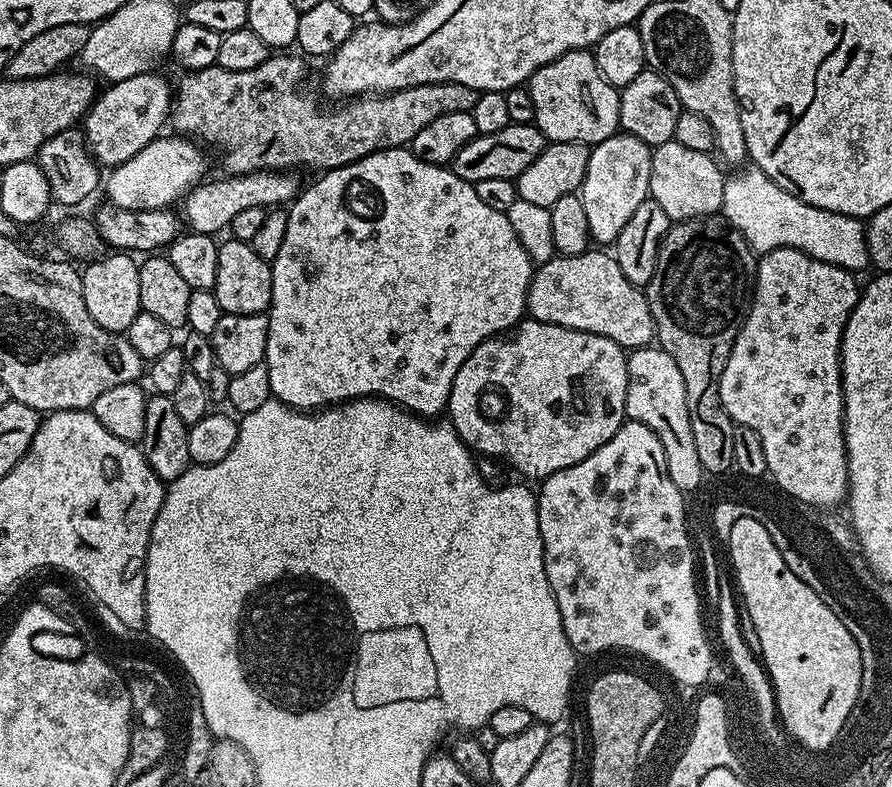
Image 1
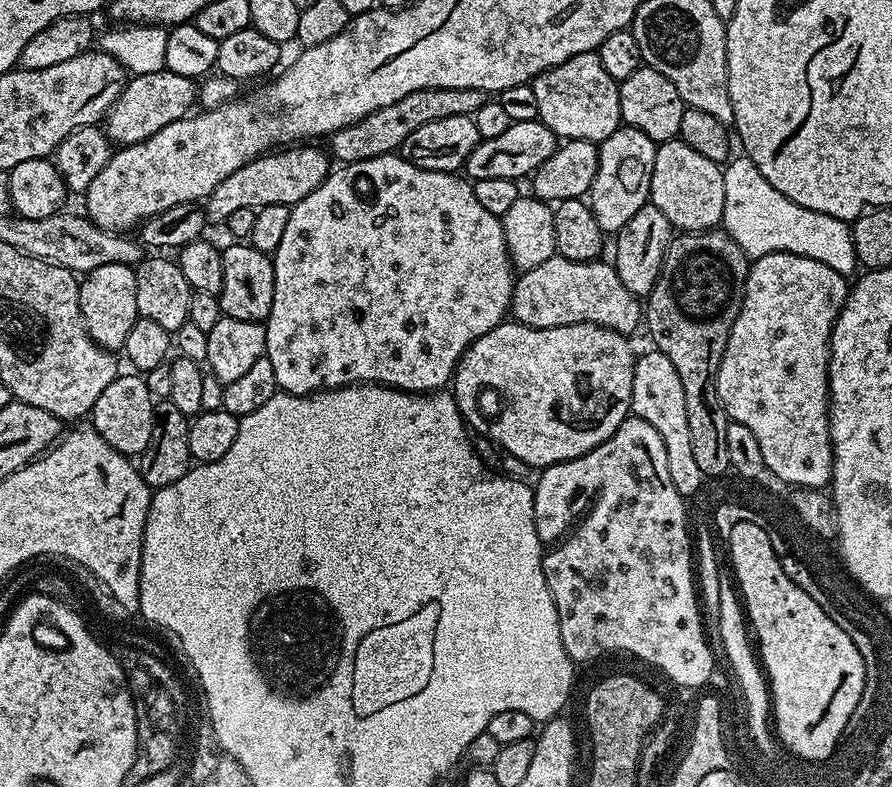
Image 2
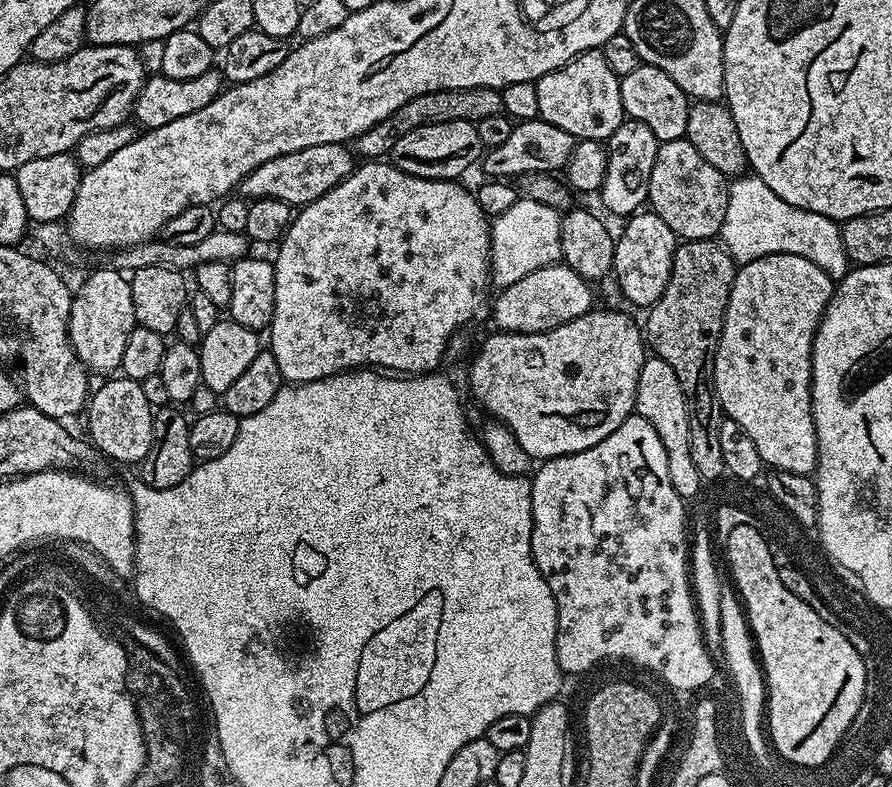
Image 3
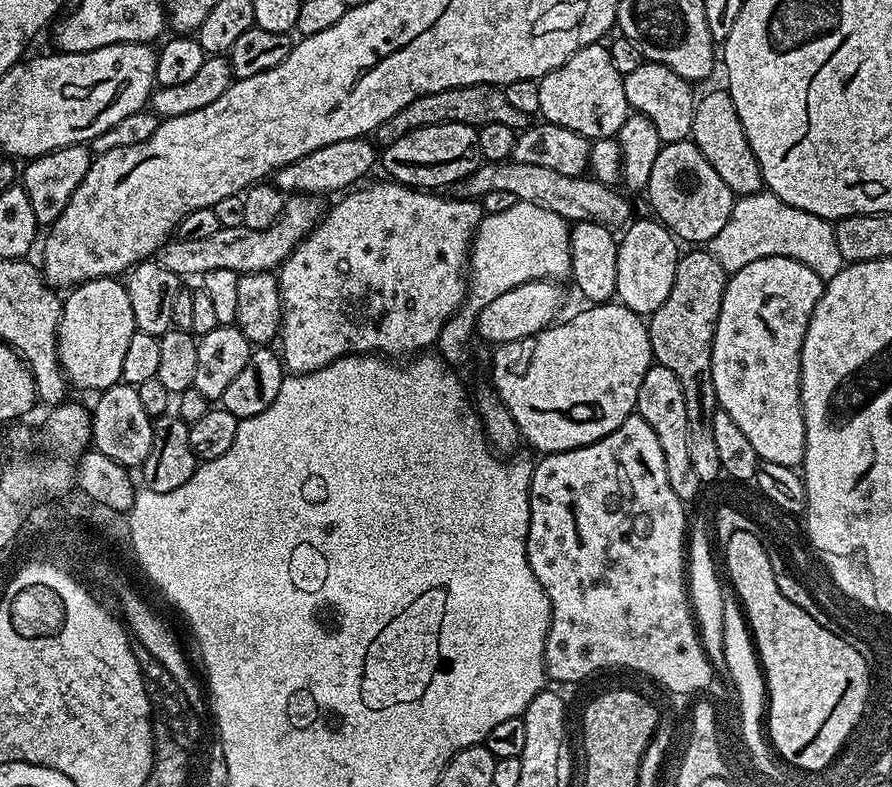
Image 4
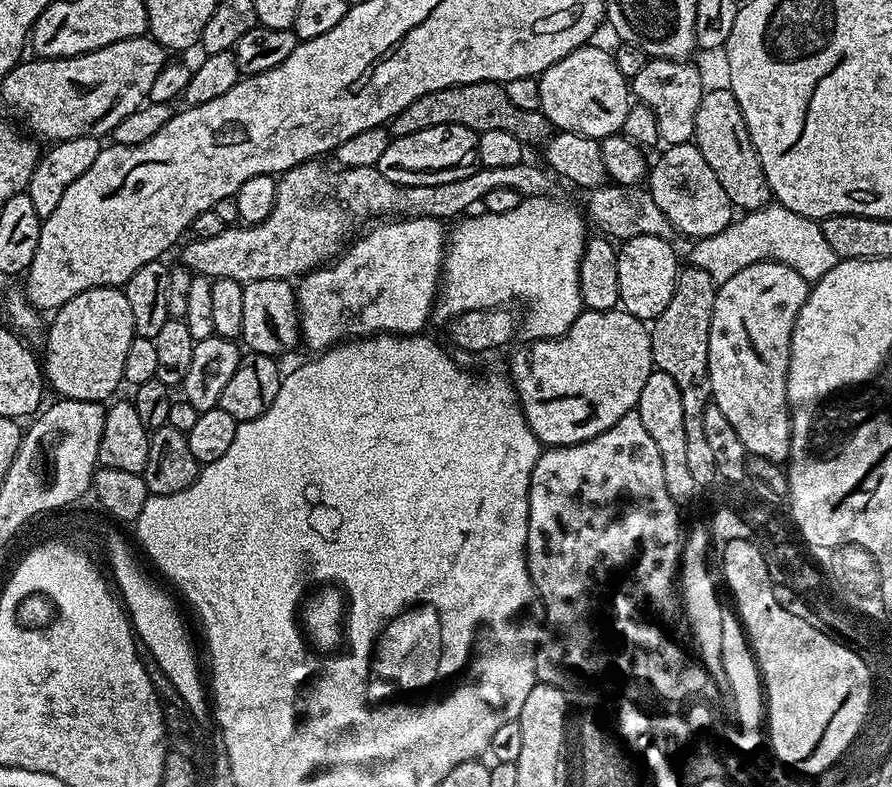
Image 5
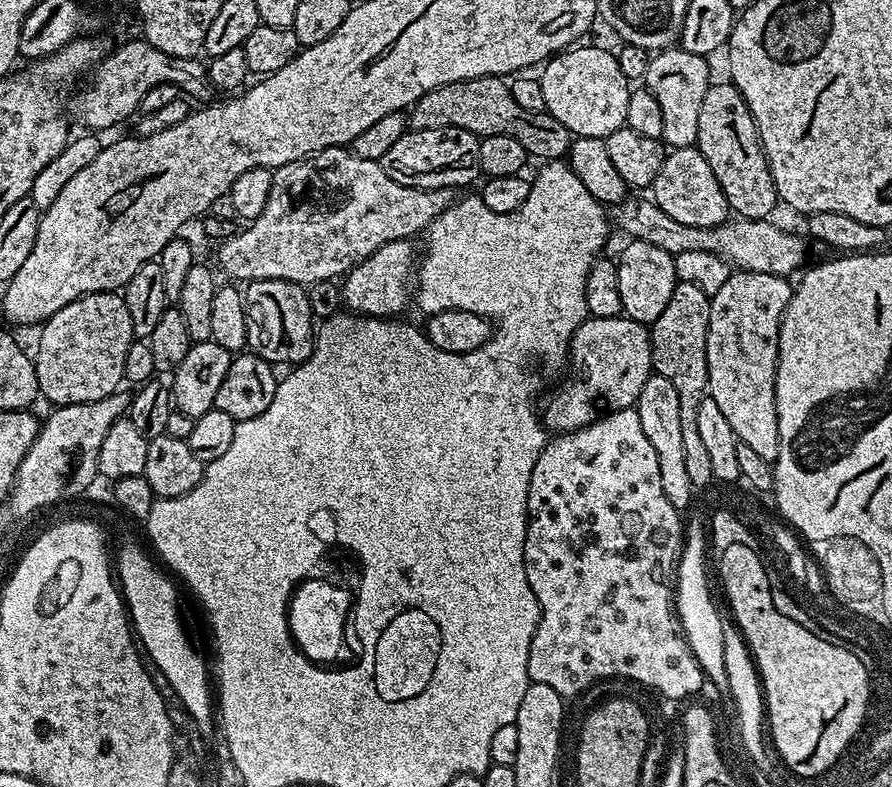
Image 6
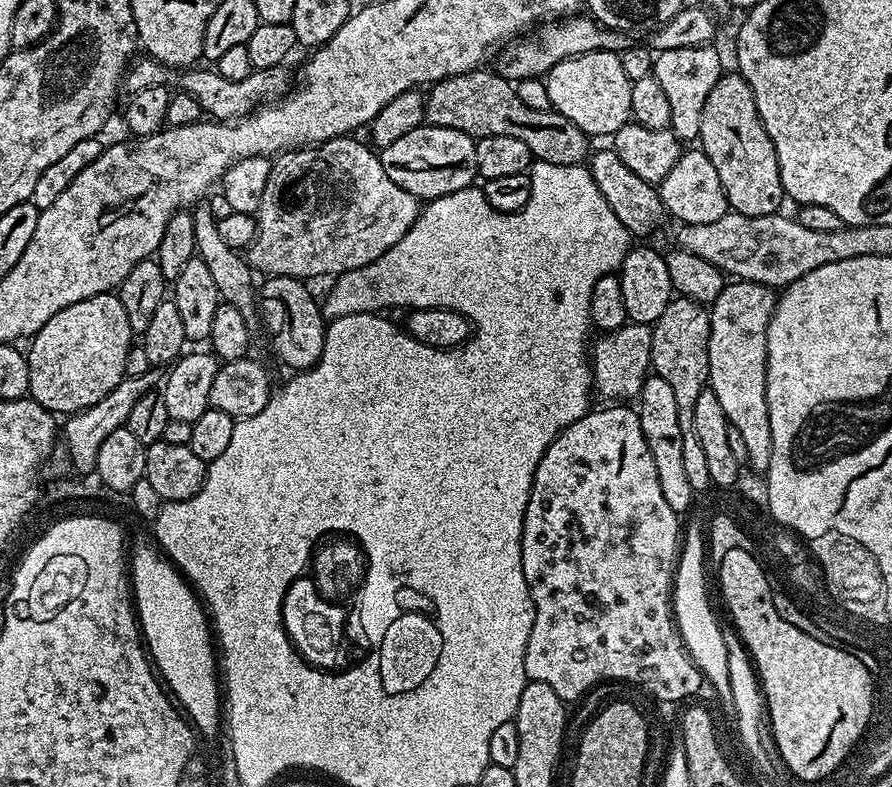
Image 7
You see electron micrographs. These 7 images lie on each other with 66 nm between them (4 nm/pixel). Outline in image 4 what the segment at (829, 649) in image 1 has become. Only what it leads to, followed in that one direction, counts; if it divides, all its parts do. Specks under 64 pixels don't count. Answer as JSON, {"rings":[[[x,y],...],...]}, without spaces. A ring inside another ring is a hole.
{"rings":[[[752,536],[735,540],[731,558],[738,561],[734,582],[739,585],[742,598],[748,605],[750,623],[756,624],[757,653],[766,681],[771,747],[781,761],[796,760],[796,764],[804,764],[804,768],[817,768],[832,756],[832,752],[836,752],[836,744],[844,740],[844,732],[852,728],[852,720],[856,720],[856,712],[860,712],[860,704],[864,704],[864,664],[860,664],[860,656],[856,656],[848,644],[840,644],[836,636],[828,636],[828,632],[824,632],[826,626],[810,618],[802,606],[794,606],[794,602],[778,590],[778,582],[774,582],[774,574],[766,567],[763,554],[757,553]]]}

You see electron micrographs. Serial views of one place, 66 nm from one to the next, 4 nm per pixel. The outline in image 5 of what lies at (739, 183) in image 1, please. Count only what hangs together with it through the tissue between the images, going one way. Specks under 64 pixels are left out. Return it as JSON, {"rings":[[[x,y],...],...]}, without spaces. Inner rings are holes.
{"rings":[[[770,202],[757,212],[743,213],[733,219],[726,230],[697,239],[693,244],[696,245],[688,252],[687,263],[691,267],[706,270],[706,274],[710,274],[718,286],[734,278],[738,270],[746,270],[746,266],[757,264],[760,260],[777,260],[779,264],[789,264],[810,282],[820,280],[822,274],[830,274],[830,270],[834,270],[838,263],[834,249],[822,235],[819,223],[794,210],[783,208],[778,202]]]}

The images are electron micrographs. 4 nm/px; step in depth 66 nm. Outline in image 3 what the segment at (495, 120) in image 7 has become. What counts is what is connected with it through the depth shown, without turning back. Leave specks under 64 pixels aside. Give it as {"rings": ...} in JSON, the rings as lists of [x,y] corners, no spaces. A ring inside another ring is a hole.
{"rings":[[[451,88],[438,90],[430,94],[422,94],[418,98],[410,98],[394,114],[390,114],[382,122],[370,126],[361,136],[356,137],[354,148],[357,153],[369,161],[376,162],[391,153],[394,142],[402,138],[402,134],[410,134],[410,130],[418,130],[418,126],[430,126],[434,122],[454,122],[455,120],[471,120],[498,116],[504,112],[502,98],[494,88]]]}

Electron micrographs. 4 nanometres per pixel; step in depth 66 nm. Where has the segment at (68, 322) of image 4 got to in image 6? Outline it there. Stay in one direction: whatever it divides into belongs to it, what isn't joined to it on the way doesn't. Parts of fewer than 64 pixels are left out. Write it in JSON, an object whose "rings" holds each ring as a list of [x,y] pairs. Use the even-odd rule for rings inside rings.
{"rings":[[[95,292],[78,298],[44,321],[39,332],[34,363],[40,396],[48,399],[49,405],[98,402],[98,398],[106,398],[121,387],[126,350],[134,339],[123,295]]]}

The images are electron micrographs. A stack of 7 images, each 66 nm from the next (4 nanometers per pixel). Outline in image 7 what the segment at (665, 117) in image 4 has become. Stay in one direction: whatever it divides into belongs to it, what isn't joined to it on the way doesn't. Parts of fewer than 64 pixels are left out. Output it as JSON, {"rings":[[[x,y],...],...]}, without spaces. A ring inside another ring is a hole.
{"rings":[[[715,47],[679,48],[659,53],[652,62],[652,75],[658,78],[666,99],[670,102],[671,129],[680,137],[681,141],[695,141],[700,135],[702,122],[702,106],[706,106],[706,98],[710,90],[714,90],[714,82],[722,74],[720,56]]]}

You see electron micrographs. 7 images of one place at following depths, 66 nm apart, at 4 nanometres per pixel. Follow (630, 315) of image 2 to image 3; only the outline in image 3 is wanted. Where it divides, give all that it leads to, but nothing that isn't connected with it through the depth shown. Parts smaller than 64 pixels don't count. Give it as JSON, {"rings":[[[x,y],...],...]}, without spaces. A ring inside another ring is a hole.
{"rings":[[[563,262],[547,264],[544,268],[526,274],[526,278],[499,289],[498,295],[500,297],[497,300],[495,297],[491,301],[490,313],[492,312],[492,320],[496,323],[495,327],[501,332],[545,332],[546,330],[554,330],[582,314],[593,311],[592,288],[593,285],[589,281],[583,280],[578,273],[570,270],[567,264]]]}

